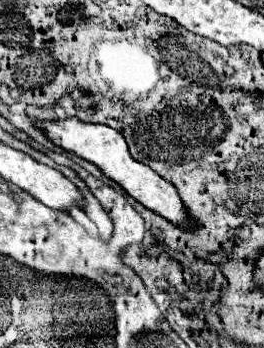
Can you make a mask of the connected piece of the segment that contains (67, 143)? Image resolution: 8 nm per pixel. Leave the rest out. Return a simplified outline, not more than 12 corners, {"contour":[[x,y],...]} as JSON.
{"contour":[[77,117],[45,137],[97,165],[127,195],[181,229],[193,219],[173,183],[129,155],[123,135]]}

